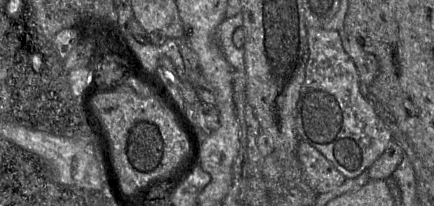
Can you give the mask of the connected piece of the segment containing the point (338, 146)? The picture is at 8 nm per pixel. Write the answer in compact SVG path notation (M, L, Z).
M308 28L309 58L305 80L296 109L296 129L300 141L315 147L346 178L358 177L385 151L392 135L375 112L373 103L360 90L358 70L345 51L339 31Z

